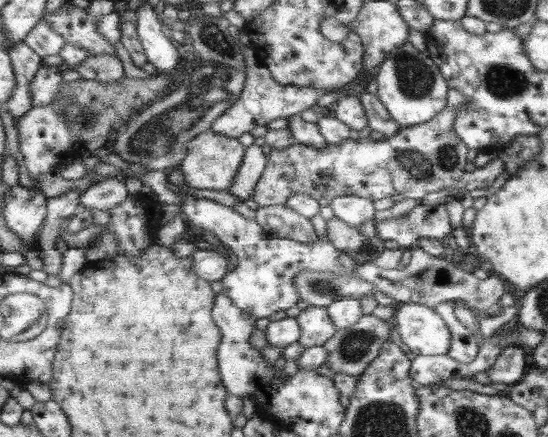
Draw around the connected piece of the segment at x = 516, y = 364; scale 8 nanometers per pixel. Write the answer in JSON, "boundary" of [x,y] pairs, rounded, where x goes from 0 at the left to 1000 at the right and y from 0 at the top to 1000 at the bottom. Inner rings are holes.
{"boundary":[[[929,787],[916,801],[912,828],[900,833],[889,849],[896,874],[938,881],[951,872],[960,854],[960,799]]]}

